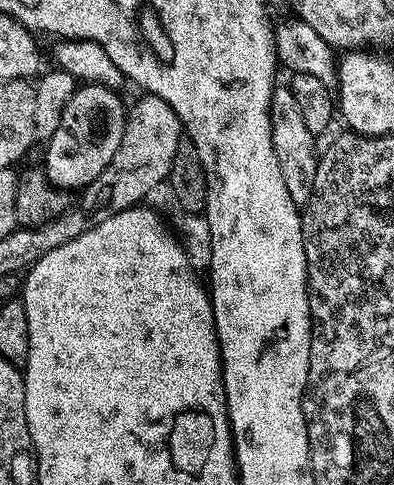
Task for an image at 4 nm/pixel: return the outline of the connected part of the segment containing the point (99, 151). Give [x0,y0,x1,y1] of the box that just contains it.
[45,84,128,188]

